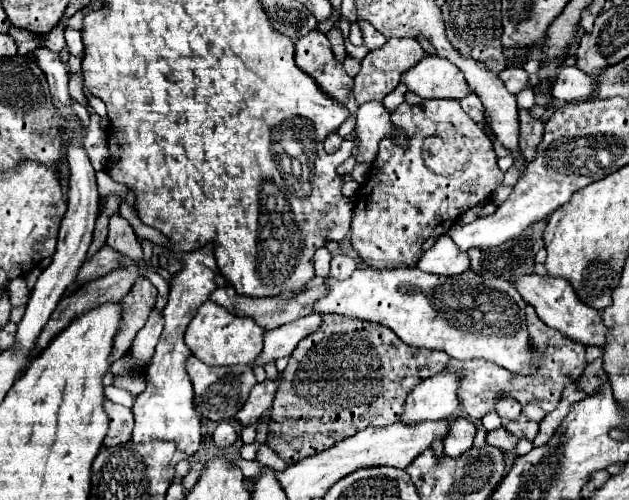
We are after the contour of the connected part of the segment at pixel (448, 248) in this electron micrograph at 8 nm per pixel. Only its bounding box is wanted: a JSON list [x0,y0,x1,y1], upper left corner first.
[416,236,470,276]

